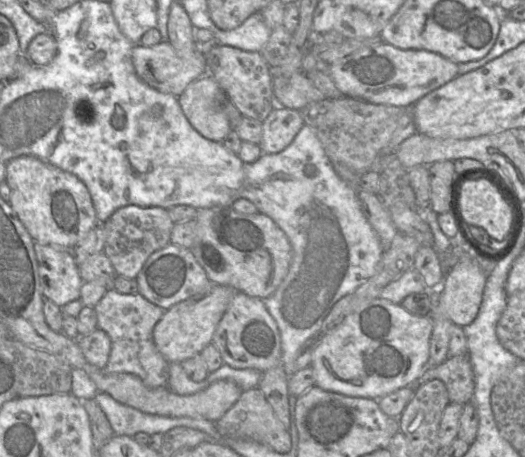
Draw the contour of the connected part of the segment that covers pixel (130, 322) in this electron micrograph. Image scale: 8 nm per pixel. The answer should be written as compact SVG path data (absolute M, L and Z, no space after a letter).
M109 288L93 308L97 315L97 328L105 331L111 340L109 359L103 369L108 373L137 375L147 387L167 386L170 362L158 351L153 339L154 327L165 310L140 293L123 294L114 288Z

